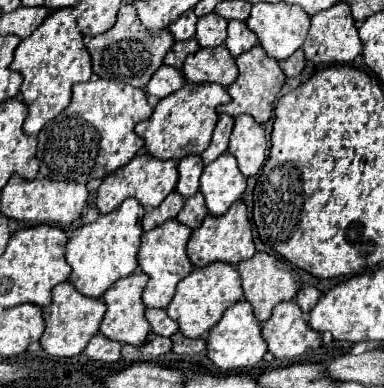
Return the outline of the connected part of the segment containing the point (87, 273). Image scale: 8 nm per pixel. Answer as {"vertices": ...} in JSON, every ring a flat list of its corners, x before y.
{"vertices":[[127,198,117,210,109,214,99,214,95,222,85,224,73,232,65,246,65,258,73,270,69,282,75,286,77,292,89,298,101,298,113,282,137,270,137,248,143,234,143,214,145,208,135,198]]}

